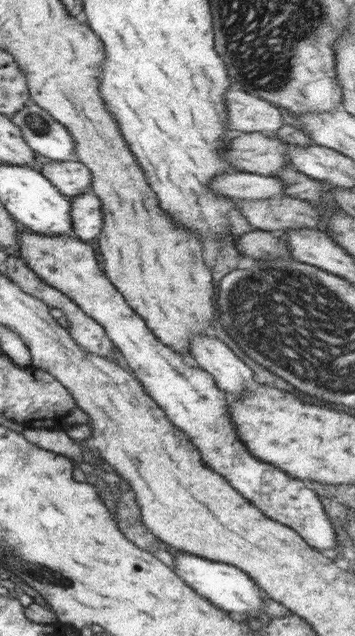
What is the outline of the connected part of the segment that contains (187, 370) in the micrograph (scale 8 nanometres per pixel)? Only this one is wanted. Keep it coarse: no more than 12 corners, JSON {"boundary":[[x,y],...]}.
{"boundary":[[21,225],[19,255],[105,330],[202,462],[311,547],[319,494],[257,459],[228,394],[165,345],[75,235]]}

